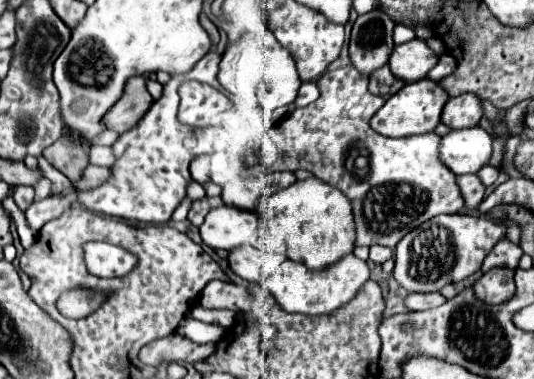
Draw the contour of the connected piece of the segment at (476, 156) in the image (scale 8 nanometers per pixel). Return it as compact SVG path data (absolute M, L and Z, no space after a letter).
M480 125L454 129L442 137L440 159L456 175L478 173L492 157L492 143L494 137Z

